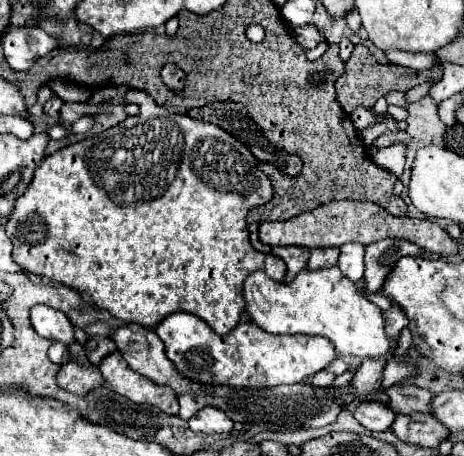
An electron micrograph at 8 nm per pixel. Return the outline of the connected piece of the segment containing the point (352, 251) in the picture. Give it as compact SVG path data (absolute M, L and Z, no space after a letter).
M347 244L341 246L341 256L339 256L339 270L343 276L347 276L351 282L359 282L363 278L363 246L361 244Z

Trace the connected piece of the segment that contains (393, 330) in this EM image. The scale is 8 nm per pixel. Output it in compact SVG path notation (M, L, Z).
M395 302L391 304L391 308L387 312L383 312L383 316L385 316L385 322L387 322L387 328L385 330L387 330L387 334L391 338L397 338L401 334L401 330L409 324L405 310L401 310Z

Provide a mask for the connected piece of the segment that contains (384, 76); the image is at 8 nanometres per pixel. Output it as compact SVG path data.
M357 44L353 50L353 56L345 62L345 74L335 82L335 90L337 90L337 100L339 100L341 108L347 114L351 114L355 108L371 110L373 104L377 102L377 98L381 98L389 92L395 92L395 90L407 92L425 80L439 80L441 76L443 76L441 66L435 66L429 70L413 70L413 68L405 68L405 66L397 66L397 64L379 64L367 46Z

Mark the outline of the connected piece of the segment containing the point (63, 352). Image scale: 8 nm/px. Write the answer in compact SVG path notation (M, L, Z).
M57 342L57 344L51 344L51 348L49 348L49 358L51 358L51 362L55 362L55 364L65 364L65 362L69 362L69 348L65 346L65 344L61 344L61 342Z

